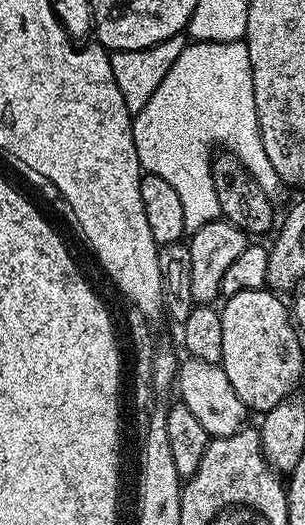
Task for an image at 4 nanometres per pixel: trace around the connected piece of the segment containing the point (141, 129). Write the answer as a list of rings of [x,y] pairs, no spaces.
[[[192,41],[190,45],[180,49],[173,68],[165,72],[165,80],[157,84],[157,92],[149,96],[149,104],[134,115],[131,123],[140,167],[177,188],[187,232],[220,217],[211,171],[215,146],[223,146],[219,148],[239,160],[267,195],[275,196],[281,189],[277,168],[265,156],[263,133],[259,131],[246,41]]]

